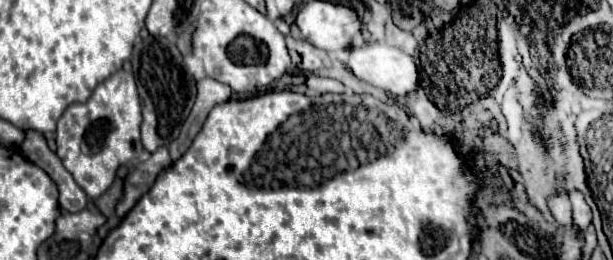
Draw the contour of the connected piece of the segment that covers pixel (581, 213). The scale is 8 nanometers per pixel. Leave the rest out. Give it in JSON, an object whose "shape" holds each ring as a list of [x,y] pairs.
{"shape":[[[571,192],[571,204],[573,204],[573,222],[575,222],[575,228],[579,232],[579,238],[585,236],[589,224],[591,224],[591,210],[589,206],[585,204],[583,196],[579,192]]]}

